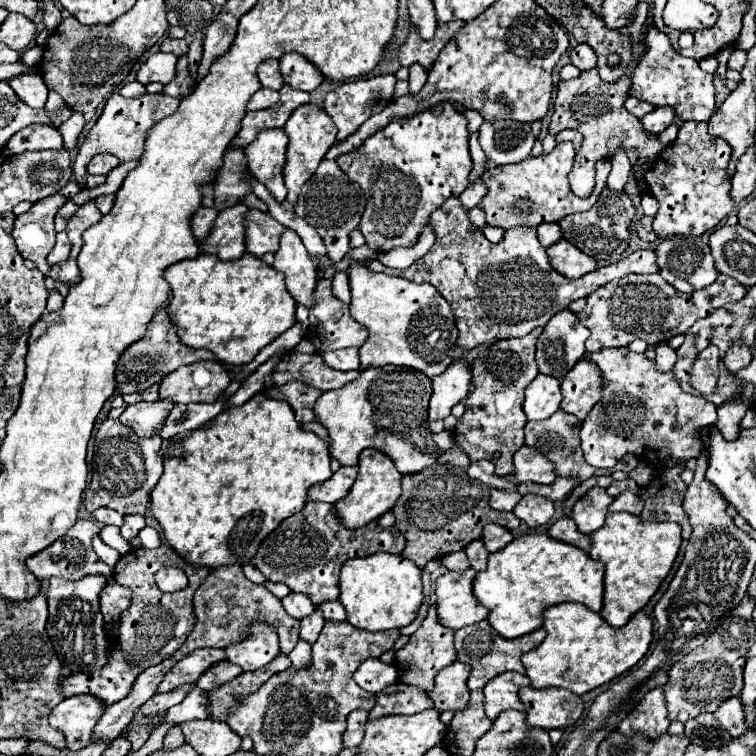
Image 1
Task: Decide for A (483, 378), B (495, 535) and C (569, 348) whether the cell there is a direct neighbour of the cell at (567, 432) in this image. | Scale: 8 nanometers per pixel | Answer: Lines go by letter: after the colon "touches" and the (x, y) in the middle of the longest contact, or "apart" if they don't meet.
A: touches (523, 433)
B: apart
C: apart

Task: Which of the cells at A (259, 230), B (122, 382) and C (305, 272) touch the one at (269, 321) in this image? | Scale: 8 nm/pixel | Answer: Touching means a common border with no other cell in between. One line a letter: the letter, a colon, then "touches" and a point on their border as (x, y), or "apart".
A: touches (253, 254)
B: touches (176, 333)
C: touches (285, 284)

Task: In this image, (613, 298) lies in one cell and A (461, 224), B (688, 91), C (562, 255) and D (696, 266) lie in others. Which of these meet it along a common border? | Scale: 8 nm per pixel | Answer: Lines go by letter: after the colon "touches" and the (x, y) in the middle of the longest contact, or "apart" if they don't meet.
A: touches (621, 277)
B: apart
C: apart
D: touches (681, 290)

